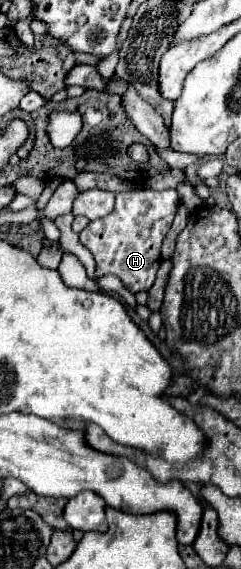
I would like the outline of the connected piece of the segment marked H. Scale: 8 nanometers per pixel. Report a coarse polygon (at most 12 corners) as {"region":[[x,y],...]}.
{"region":[[175,190],[117,194],[79,234],[99,276],[147,292]]}

